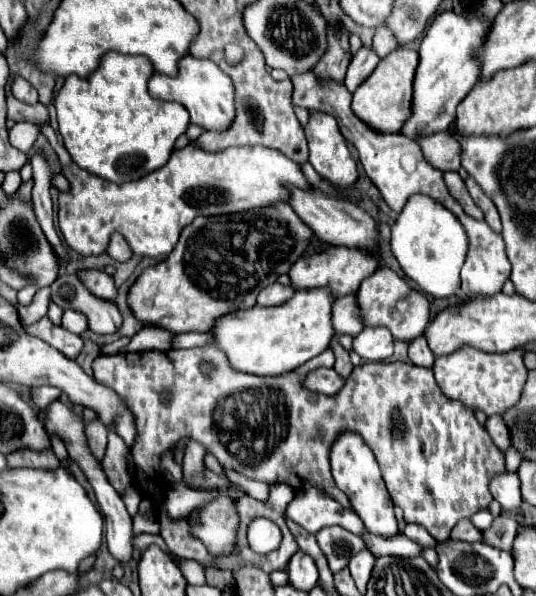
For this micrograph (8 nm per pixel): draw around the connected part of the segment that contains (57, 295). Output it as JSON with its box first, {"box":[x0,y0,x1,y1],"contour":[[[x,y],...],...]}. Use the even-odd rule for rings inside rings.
{"box":[52,275,122,335],"contour":[[[60,275],[52,285],[52,301],[62,309],[76,309],[88,317],[88,327],[94,333],[108,335],[122,325],[122,315],[116,303],[92,295],[76,275]]]}

